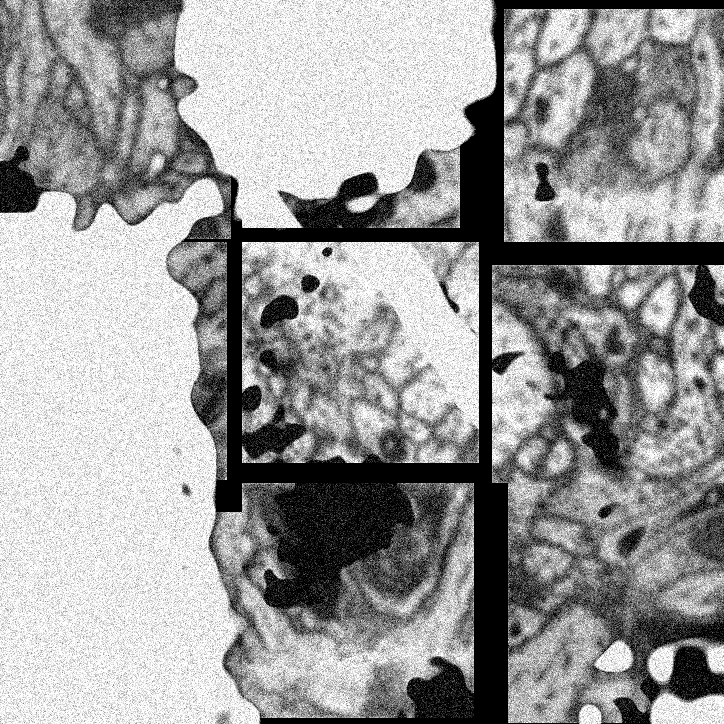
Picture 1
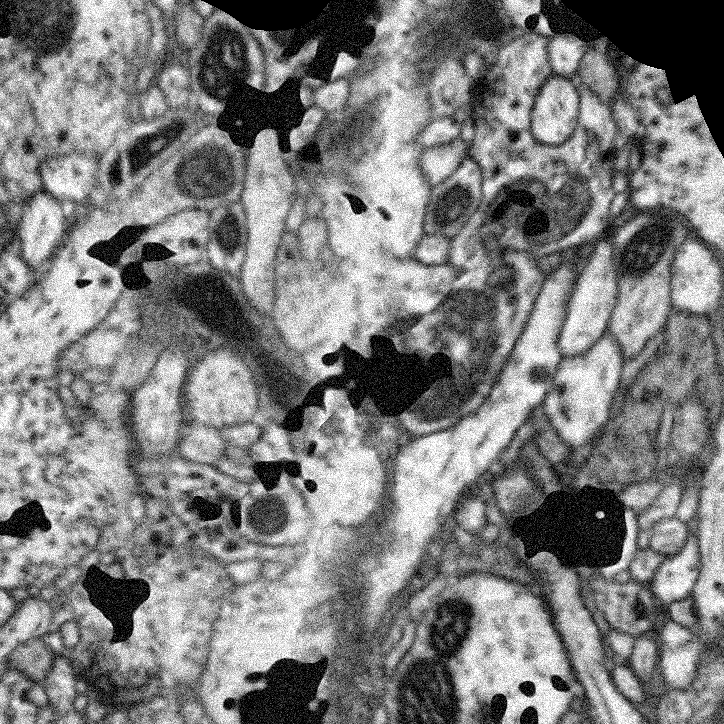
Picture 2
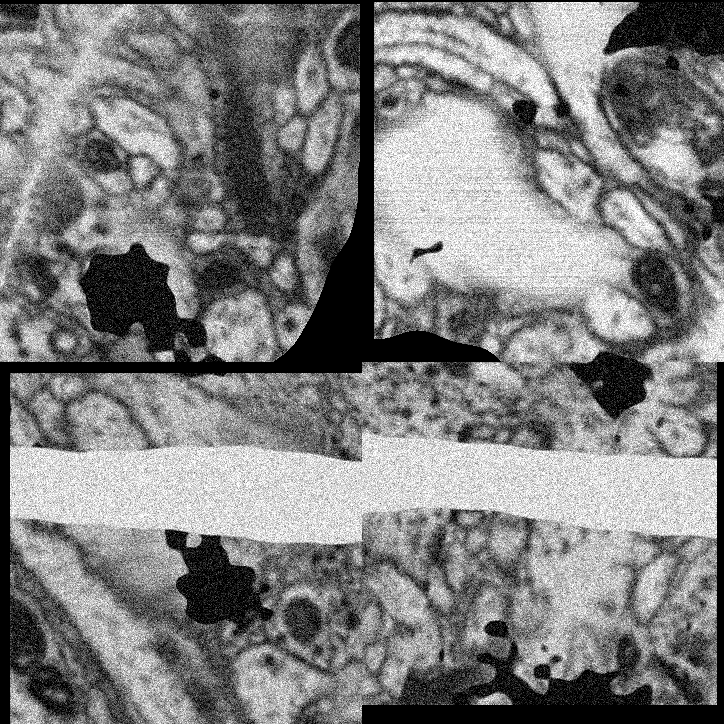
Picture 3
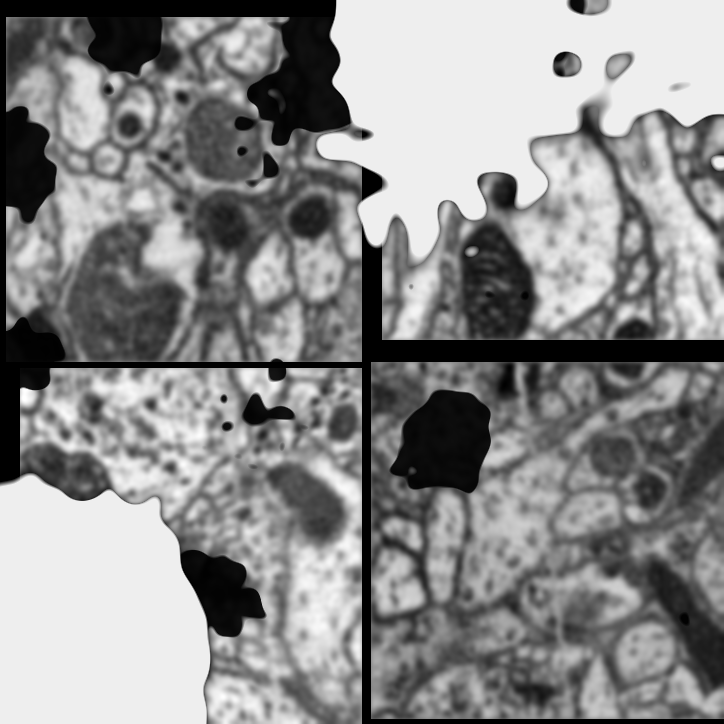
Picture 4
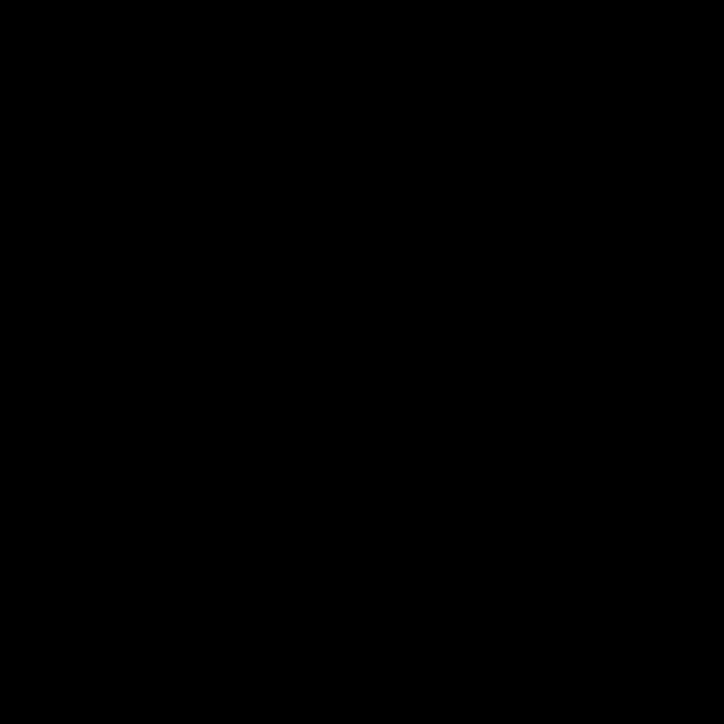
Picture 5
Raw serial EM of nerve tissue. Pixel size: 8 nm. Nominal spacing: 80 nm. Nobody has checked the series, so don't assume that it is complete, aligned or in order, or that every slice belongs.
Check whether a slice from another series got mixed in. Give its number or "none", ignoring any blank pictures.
none

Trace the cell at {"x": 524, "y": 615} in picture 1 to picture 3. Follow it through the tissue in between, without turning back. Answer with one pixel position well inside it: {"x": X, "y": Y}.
{"x": 682, "y": 394}

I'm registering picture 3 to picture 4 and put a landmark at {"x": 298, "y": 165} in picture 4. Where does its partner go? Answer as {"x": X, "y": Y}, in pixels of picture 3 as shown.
{"x": 705, "y": 296}

